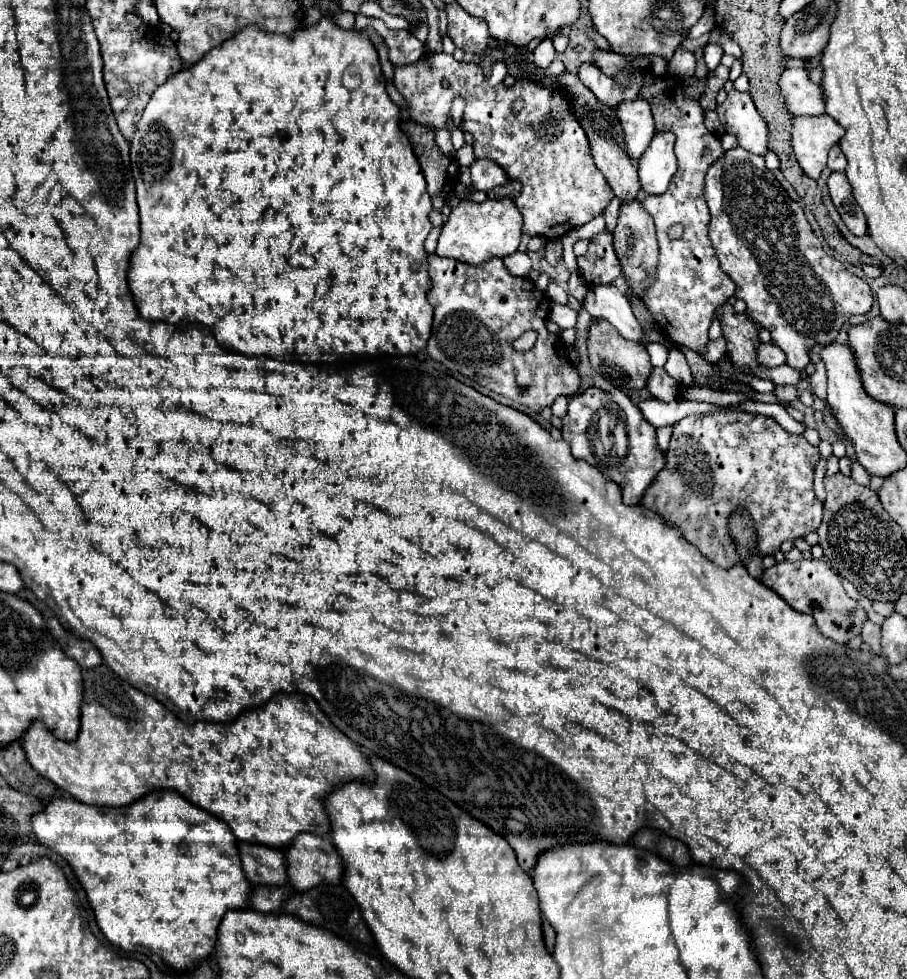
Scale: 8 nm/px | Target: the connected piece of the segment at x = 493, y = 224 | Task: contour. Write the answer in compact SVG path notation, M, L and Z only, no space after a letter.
M510 197L488 199L484 203L460 201L442 227L436 255L450 257L468 265L480 265L492 257L516 253L522 237L522 215Z

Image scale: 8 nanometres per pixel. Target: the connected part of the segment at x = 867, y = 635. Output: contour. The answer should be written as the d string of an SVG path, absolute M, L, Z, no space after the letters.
M866 621L861 632L863 642L867 643L876 655L881 655L880 627L871 621Z

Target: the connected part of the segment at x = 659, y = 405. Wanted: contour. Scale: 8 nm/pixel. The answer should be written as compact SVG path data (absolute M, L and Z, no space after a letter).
M648 399L648 401L642 401L638 407L642 409L644 417L654 427L670 427L688 415L703 415L722 409L715 404L680 399L674 399L670 403L664 403L658 399Z

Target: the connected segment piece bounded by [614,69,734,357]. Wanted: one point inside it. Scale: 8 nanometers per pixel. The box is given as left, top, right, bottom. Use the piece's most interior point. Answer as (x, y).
(689, 286)

